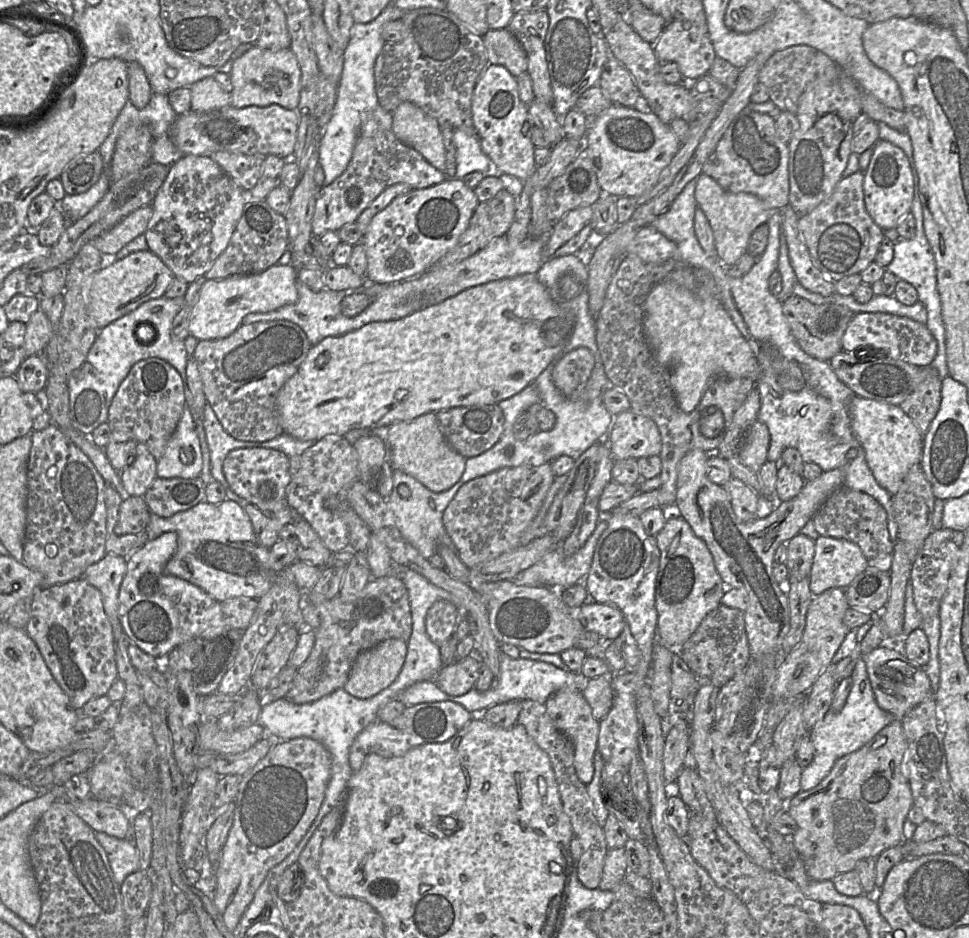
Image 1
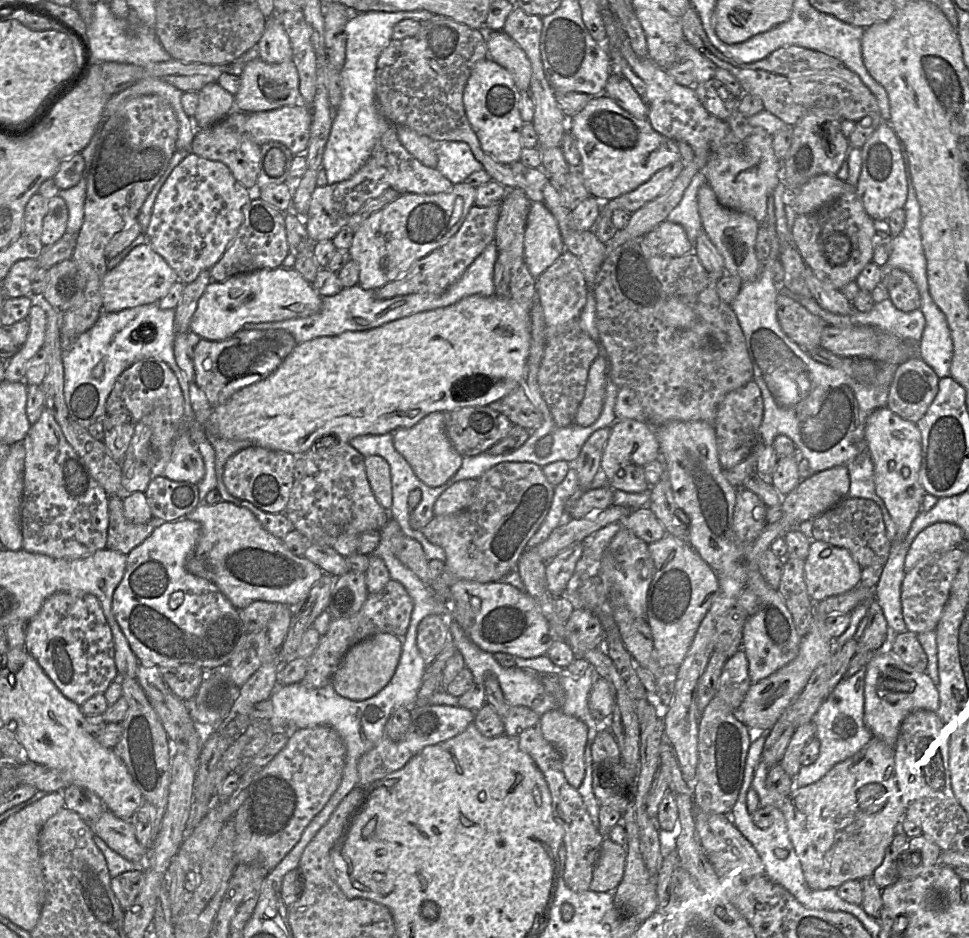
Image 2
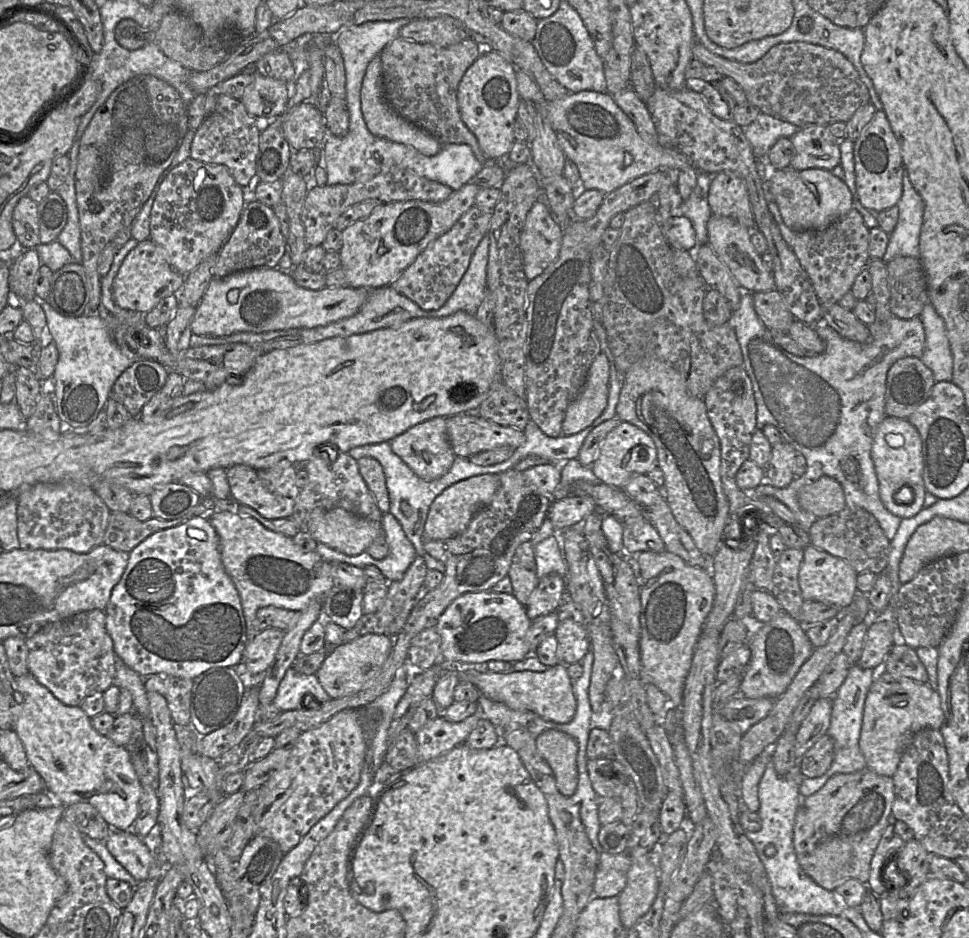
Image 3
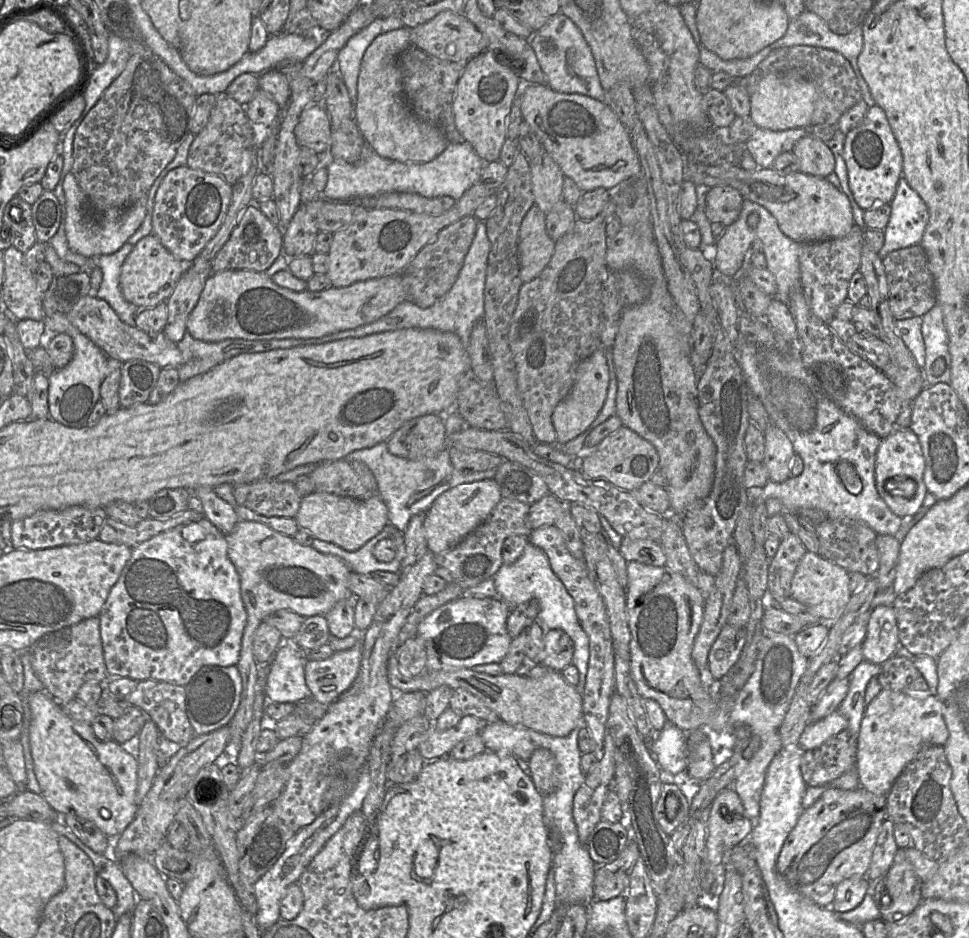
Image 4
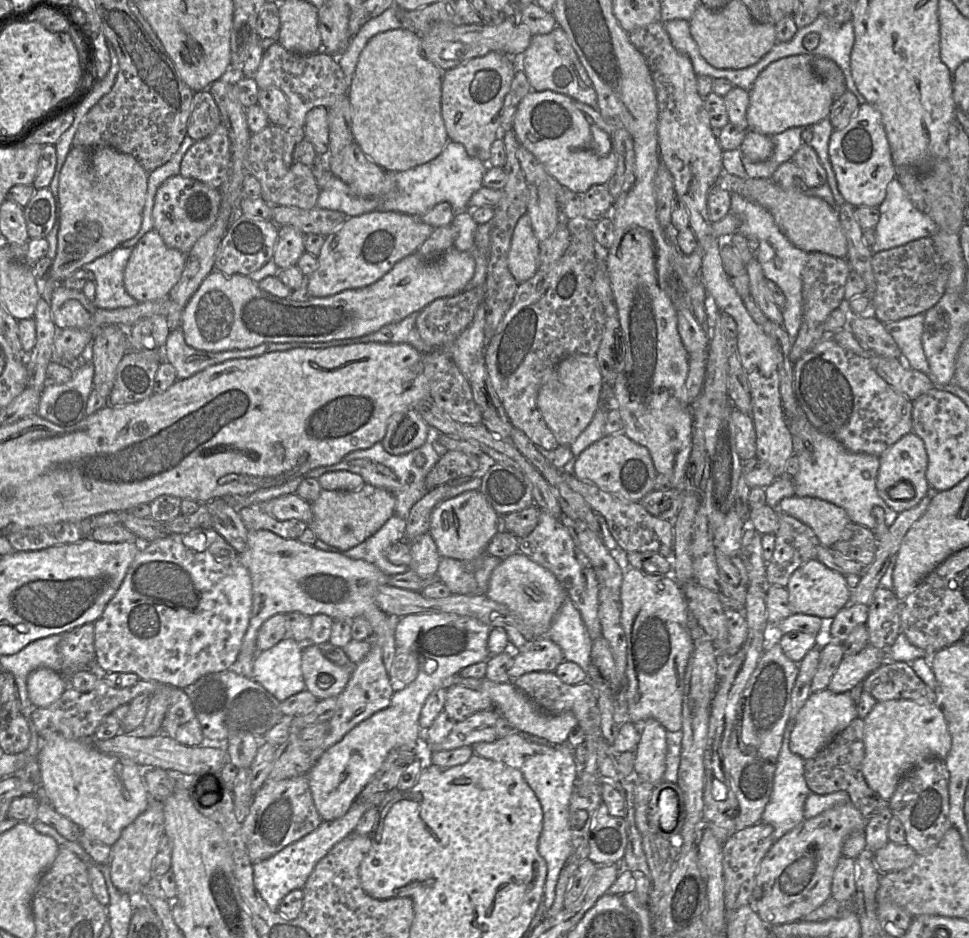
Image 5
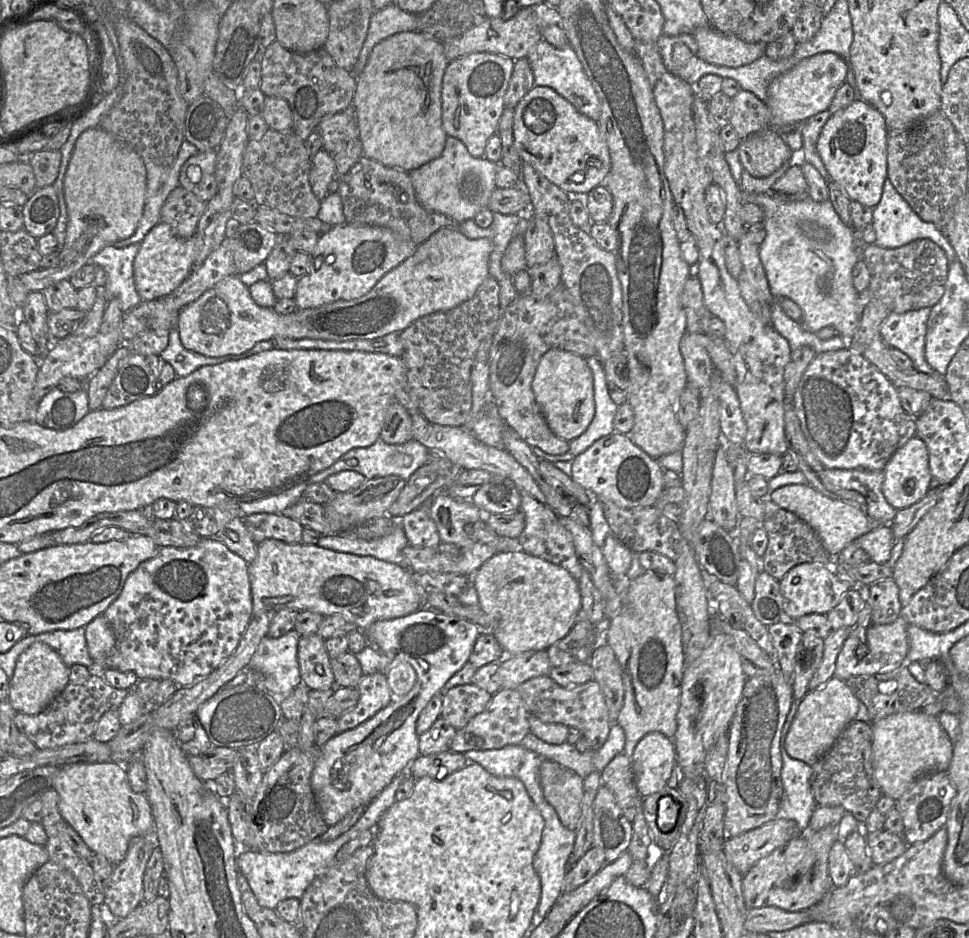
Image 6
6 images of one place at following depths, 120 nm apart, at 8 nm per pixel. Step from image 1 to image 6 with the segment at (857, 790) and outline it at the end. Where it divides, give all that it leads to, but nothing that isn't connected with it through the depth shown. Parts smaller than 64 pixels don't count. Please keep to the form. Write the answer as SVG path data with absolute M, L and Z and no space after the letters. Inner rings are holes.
M837 826L803 832L761 858L744 876L742 891L748 909L778 907L788 912L807 910L834 888L828 865L829 852L838 840Z

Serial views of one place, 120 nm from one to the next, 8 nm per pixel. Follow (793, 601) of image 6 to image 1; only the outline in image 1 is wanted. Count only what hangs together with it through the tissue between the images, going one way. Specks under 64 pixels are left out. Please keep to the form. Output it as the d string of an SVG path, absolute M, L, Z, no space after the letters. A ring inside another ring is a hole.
M819 536L809 575L813 596L831 588L845 589L868 567L868 559L858 545L845 539Z

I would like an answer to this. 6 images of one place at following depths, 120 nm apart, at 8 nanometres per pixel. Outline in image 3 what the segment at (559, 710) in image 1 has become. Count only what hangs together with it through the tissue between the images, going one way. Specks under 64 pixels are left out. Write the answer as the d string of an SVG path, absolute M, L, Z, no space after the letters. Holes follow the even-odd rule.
M549 729L536 738L536 748L551 767L558 791L565 797L572 796L578 785L576 740L565 732Z

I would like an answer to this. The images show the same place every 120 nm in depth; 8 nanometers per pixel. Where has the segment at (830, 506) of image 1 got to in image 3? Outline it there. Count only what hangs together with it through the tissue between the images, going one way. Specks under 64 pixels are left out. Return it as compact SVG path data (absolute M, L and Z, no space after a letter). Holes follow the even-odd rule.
M864 509L843 510L833 515L818 518L809 530L810 544L832 556L845 560L857 573L884 572L888 565L890 540L877 519Z

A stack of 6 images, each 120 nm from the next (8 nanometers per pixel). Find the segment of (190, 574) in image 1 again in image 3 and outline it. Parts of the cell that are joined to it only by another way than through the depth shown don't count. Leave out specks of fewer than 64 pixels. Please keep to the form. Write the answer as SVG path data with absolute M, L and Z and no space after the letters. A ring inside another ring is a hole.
M215 511L209 521L220 540L223 566L241 599L248 641L257 632L257 611L266 606L302 612L313 600L321 600L335 585L331 565L316 551L301 550L291 538L273 532L252 517L234 511Z

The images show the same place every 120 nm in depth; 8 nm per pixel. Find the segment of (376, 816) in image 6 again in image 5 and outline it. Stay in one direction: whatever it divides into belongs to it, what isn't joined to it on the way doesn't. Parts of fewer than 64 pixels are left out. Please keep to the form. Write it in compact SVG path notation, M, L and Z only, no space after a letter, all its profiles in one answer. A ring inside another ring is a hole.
M376 798L372 802L354 801L348 812L335 820L322 821L311 833L289 844L268 859L253 864L253 883L262 899L272 911L276 911L282 899L295 889L302 889L316 864L334 845L352 833L363 813L371 806L379 806Z

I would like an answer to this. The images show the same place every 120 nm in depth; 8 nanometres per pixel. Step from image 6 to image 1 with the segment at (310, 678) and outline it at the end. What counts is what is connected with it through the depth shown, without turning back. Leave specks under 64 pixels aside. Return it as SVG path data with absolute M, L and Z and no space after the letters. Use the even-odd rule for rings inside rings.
M390 638L361 652L355 659L343 689L359 699L368 699L389 687L399 675L407 654L407 642Z

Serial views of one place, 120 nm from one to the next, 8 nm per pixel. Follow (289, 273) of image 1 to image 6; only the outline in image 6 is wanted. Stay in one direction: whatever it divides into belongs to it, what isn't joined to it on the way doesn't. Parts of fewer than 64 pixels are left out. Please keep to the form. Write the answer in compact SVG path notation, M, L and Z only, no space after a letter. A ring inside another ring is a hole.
M457 226L443 227L420 244L411 257L385 274L360 298L338 300L316 308L297 309L286 315L275 312L273 308L258 306L250 295L249 287L238 275L233 275L221 280L197 300L184 307L178 315L176 327L184 348L207 357L242 354L260 341L280 337L334 341L375 339L393 332L401 332L423 316L450 310L471 299L490 276L489 258L492 250L492 242L488 238L469 239Z

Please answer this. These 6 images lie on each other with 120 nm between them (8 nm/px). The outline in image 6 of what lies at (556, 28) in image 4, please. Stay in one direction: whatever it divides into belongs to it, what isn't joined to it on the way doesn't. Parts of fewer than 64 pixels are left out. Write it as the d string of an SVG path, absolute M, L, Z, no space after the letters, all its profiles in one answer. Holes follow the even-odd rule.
M542 39L533 47L526 58L531 65L535 85L548 86L554 89L567 99L581 114L598 122L601 115L599 98L576 52L570 44L562 48L556 48L545 39Z

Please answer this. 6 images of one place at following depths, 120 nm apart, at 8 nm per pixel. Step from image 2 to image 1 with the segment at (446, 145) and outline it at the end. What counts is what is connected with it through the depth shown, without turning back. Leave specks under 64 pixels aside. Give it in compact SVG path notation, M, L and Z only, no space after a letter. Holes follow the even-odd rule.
M455 130L453 141L456 146L454 178L462 179L471 172L481 172L486 175L493 170L491 161L481 149L477 133L467 134L463 130Z

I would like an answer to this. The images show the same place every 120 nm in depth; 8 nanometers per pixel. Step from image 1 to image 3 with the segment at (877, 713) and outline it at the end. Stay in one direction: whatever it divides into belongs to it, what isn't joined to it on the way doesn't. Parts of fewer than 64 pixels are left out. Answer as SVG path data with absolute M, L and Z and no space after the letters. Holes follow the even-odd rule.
M858 664L851 665L849 673L832 698L830 725L827 734L834 740L834 756L830 768L825 774L815 778L803 777L800 782L799 792L803 797L817 792L829 778L835 774L853 773L866 767L865 759L861 753L859 740L862 728L864 704L869 689L879 669L862 668Z

